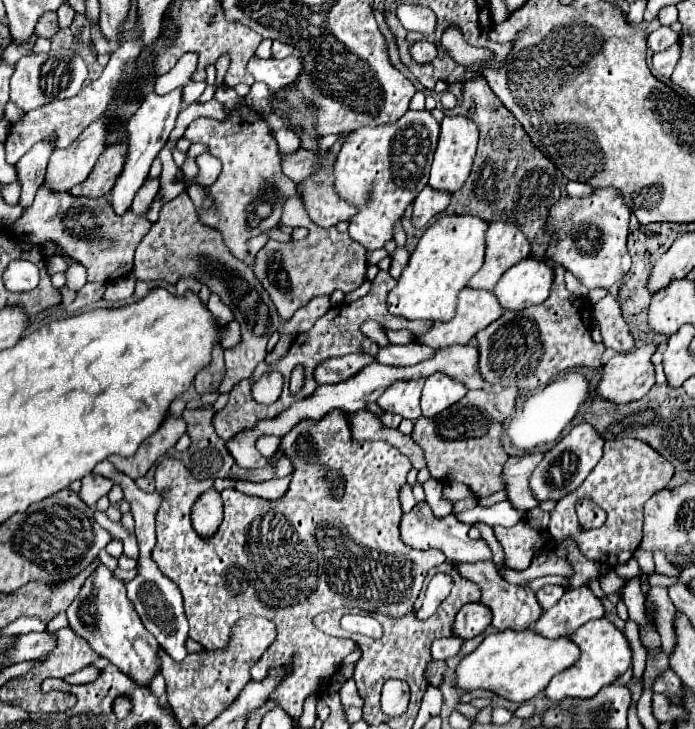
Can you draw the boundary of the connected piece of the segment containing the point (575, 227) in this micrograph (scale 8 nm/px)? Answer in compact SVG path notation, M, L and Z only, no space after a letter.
M614 187L596 189L594 195L582 199L568 197L550 209L548 231L552 233L552 241L546 249L546 257L574 273L588 289L608 289L628 273L632 263L626 249L628 217L630 209L626 209L622 193Z

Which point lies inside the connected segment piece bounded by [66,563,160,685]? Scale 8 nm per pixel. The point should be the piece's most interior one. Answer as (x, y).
(102, 614)

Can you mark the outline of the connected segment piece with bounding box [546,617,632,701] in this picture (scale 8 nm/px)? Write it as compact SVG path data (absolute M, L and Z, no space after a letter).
M602 617L598 621L588 621L586 625L582 625L582 629L574 631L570 635L570 639L580 647L582 655L580 655L578 663L574 663L572 667L568 667L562 673L552 677L550 685L546 687L546 695L554 701L560 701L564 697L582 697L582 699L594 697L600 691L600 687L614 683L618 677L622 677L632 667L630 641L606 617Z

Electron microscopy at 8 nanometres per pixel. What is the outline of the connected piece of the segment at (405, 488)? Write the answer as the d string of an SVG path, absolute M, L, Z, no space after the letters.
M408 483L402 485L402 489L400 489L400 503L402 503L402 511L404 511L404 513L408 513L408 511L416 505L414 495L412 495L412 489L410 489Z

